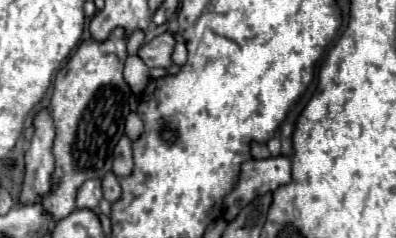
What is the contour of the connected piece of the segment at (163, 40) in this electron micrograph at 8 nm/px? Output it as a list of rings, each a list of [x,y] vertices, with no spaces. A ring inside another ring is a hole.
[[[166,31],[158,37],[154,37],[150,43],[142,45],[138,55],[142,57],[142,61],[148,65],[148,67],[172,67],[174,61],[172,61],[172,51],[174,51],[174,45],[176,45],[176,39],[174,39],[174,33],[172,31]]]

